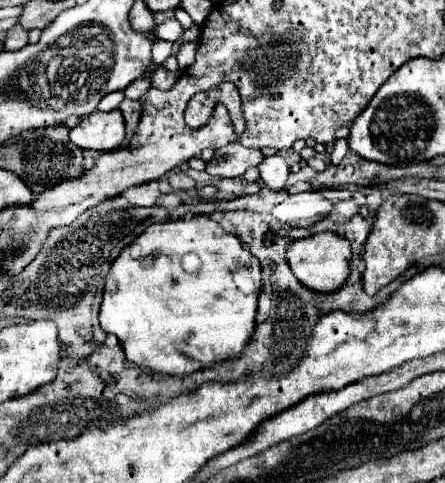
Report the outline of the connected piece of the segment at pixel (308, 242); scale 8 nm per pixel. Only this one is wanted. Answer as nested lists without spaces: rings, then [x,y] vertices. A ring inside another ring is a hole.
[[[317,232],[313,236],[293,240],[287,246],[287,262],[293,270],[293,274],[297,276],[297,280],[301,280],[307,288],[311,288],[315,292],[331,294],[331,292],[337,292],[345,284],[345,280],[351,272],[351,266],[349,266],[351,242],[335,232]]]

